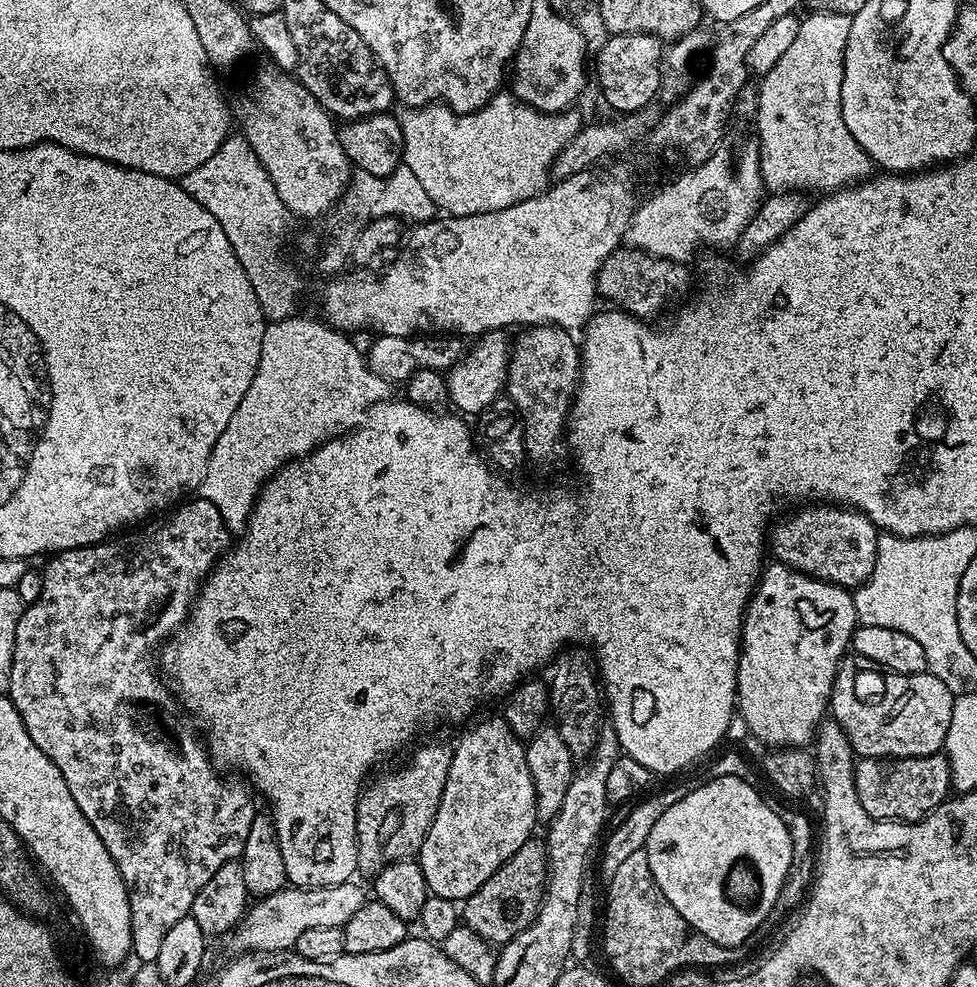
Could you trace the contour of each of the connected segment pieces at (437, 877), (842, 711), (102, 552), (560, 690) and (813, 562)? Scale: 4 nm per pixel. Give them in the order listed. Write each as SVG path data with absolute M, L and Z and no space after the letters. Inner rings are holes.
M503 718L484 720L481 724L474 725L457 744L454 744L452 761L450 762L450 774L446 778L446 790L442 790L442 802L438 806L438 814L434 818L434 822L430 826L426 838L422 842L418 857L419 866L424 872L424 877L428 883L428 890L431 895L441 896L447 900L455 900L457 902L467 900L470 894L474 894L482 886L482 882L486 882L486 878L490 878L490 874L494 874L494 870L498 870L498 866L505 864L527 840L533 839L535 832L532 831L538 827L538 821L536 819L536 795L534 794L534 782L530 778L530 766L526 762L525 747L525 741L518 739L512 733L510 726Z
M848 654L840 661L840 668L836 671L830 716L838 721L844 733L848 735L852 751L860 758L937 755L946 742L956 701L956 696L948 689L946 682L942 682L929 671L913 676L888 672L880 684L884 697L871 704L860 697L859 688L860 684L868 680L864 672L873 671L873 668L873 664L865 656Z
M199 498L192 499L181 503L179 507L172 510L177 510L177 512L169 511L164 514L169 514L169 516L161 515L156 518L161 518L161 520L153 519L151 521L153 524L137 538L133 548L127 548L124 544L101 542L88 544L84 548L71 548L65 552L57 552L49 559L52 561L42 568L44 577L42 594L37 598L35 604L25 607L22 618L18 622L18 630L14 634L12 669L6 693L8 699L18 710L30 738L34 738L34 746L38 746L38 750L42 750L46 754L46 758L50 758L50 762L54 762L54 766L58 766L62 778L66 778L66 786L70 786L70 794L74 794L74 802L78 802L78 810L82 810L82 814L86 814L86 822L90 822L90 826L94 826L98 838L102 838L106 850L110 850L110 858L114 858L114 862L126 882L126 890L130 898L132 956L135 959L138 958L137 961L140 964L156 963L166 933L191 913L194 898L198 898L198 890L202 890L202 886L206 886L206 882L210 882L210 878L214 878L214 874L218 870L222 870L222 866L226 866L226 862L240 859L242 850L246 846L246 834L250 834L250 822L258 811L257 805L252 805L253 793L250 791L249 785L243 779L240 779L241 781L223 780L219 776L221 773L218 771L217 765L213 764L211 756L208 755L208 749L203 739L194 731L193 725L191 723L188 723L189 725L183 724L179 720L179 716L182 716L182 709L171 687L162 679L157 661L153 659L154 653L161 647L162 642L179 632L181 624L188 619L188 614L192 610L196 593L199 592L201 584L208 577L209 572L215 568L217 560L230 547L230 533L224 524L222 514L218 514L218 506L214 506L214 502L206 502Z
M565 650L557 655L550 671L550 712L554 717L554 726L558 734L562 734L562 740L566 742L573 758L587 758L594 750L602 727L602 688L594 675L589 653L584 650Z
M823 502L793 512L796 513L789 520L782 521L780 525L777 523L770 532L770 552L776 555L773 557L779 563L813 576L815 580L825 580L828 584L849 590L859 588L868 581L870 574L874 574L880 536L876 525L866 518L866 514L855 508Z

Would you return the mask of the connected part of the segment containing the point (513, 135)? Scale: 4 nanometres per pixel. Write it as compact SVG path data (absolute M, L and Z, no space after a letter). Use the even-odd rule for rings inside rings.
M508 90L497 92L489 104L478 112L456 112L437 102L425 108L404 108L401 113L398 119L404 138L402 164L418 178L439 211L457 217L501 212L545 191L550 184L552 161L582 127L582 119L576 110L549 115L521 103Z

